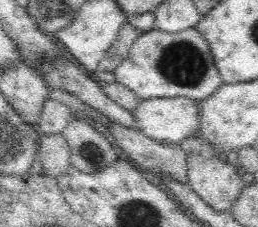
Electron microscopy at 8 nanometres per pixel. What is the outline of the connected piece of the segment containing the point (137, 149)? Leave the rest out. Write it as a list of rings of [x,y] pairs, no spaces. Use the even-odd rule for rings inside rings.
[[[108,119],[108,122],[103,123],[104,127],[108,129],[110,134],[115,138],[115,141],[127,155],[129,155],[128,159],[133,159],[133,161],[139,165],[142,169],[150,169],[150,171],[154,171],[154,173],[168,173],[172,175],[177,181],[181,183],[188,184],[187,177],[187,155],[185,150],[181,148],[178,143],[168,143],[161,144],[159,142],[153,141],[153,139],[145,136],[145,134],[141,133],[141,130],[131,129],[129,127],[125,127],[116,121]]]

